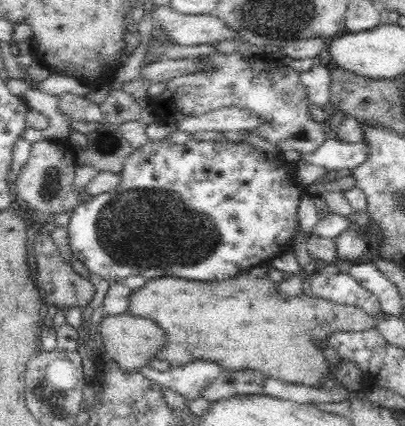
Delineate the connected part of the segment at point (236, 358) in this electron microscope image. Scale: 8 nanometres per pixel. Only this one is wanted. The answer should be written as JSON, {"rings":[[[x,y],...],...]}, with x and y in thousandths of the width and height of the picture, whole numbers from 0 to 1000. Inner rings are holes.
{"rings":[[[644,620],[627,627],[612,627],[607,636],[578,646],[563,655],[528,657],[526,662],[491,662],[489,657],[449,655],[425,648],[395,648],[375,653],[360,660],[351,674],[341,681],[331,681],[321,692],[319,711],[311,739],[375,749],[395,772],[402,775],[402,786],[410,786],[415,805],[400,810],[400,822],[393,822],[385,833],[385,843],[405,845],[415,850],[420,862],[449,859],[459,852],[472,852],[481,845],[509,845],[509,838],[523,850],[533,850],[553,864],[553,869],[602,869],[622,866],[647,873],[647,878],[664,885],[677,885],[691,894],[709,894],[711,899],[751,901],[775,908],[775,904],[790,904],[800,894],[800,885],[810,876],[822,876],[817,862],[807,857],[798,824],[785,817],[790,805],[805,800],[805,796],[830,777],[906,777],[923,770],[926,746],[904,735],[894,723],[874,716],[849,716],[810,707],[805,702],[770,700],[760,692],[736,692],[736,697],[721,697],[721,702],[694,702],[686,688],[686,674],[681,662],[672,662],[662,653],[662,622]]]}

